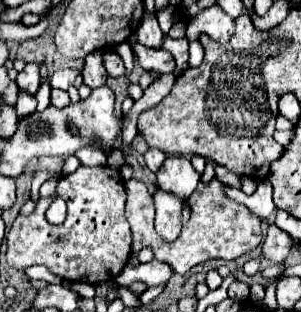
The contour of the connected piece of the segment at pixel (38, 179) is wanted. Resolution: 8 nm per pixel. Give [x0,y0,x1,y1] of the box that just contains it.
[31,170,57,202]

